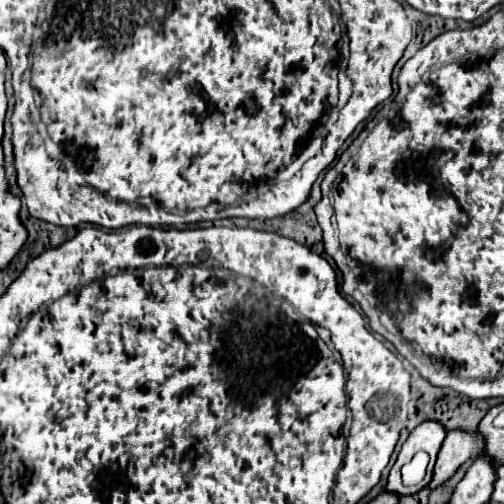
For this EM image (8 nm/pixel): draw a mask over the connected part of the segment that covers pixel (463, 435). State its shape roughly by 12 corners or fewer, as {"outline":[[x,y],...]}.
{"outline":[[450,430],[430,488],[484,452],[478,430]]}

